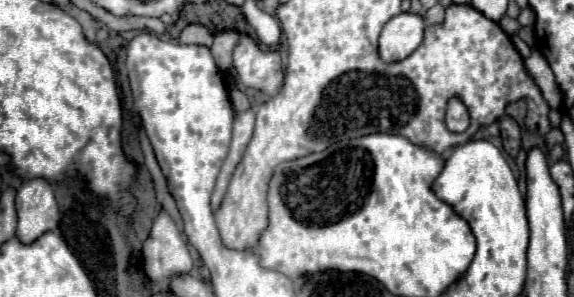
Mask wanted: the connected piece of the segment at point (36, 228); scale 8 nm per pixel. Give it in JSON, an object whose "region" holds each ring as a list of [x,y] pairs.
{"region":[[[44,178],[26,180],[16,194],[16,212],[16,236],[24,244],[30,244],[40,234],[54,230],[60,220],[60,210],[50,182]]]}

